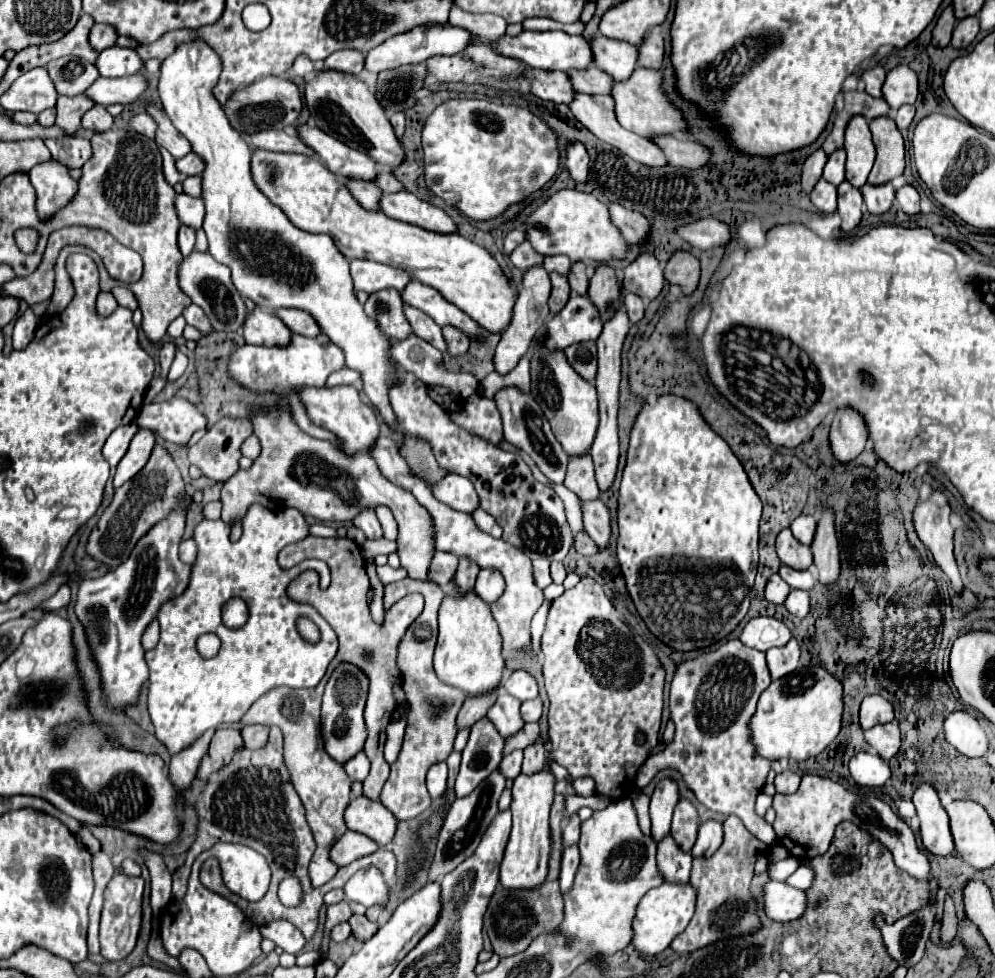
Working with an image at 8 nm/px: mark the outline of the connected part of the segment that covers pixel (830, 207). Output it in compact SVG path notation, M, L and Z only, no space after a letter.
M819 179L819 183L811 191L811 201L819 211L833 213L837 209L837 187L825 179Z

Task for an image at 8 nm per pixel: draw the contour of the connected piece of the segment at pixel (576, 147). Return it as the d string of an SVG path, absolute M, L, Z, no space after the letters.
M565 141L565 151L567 151L567 169L575 181L585 181L587 179L587 167L589 167L589 155L585 147L577 141Z

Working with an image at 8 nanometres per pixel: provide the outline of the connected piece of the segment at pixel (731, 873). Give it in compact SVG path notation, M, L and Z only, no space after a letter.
M737 817L725 819L723 845L715 851L713 857L693 861L691 885L697 891L697 907L683 935L677 935L671 943L671 949L675 953L691 953L717 939L725 939L729 935L737 937L747 931L755 931L759 927L761 921L753 911L755 903L749 899L749 885L761 849L770 849L770 847L759 841L753 833L749 833L747 827L741 823L741 819Z

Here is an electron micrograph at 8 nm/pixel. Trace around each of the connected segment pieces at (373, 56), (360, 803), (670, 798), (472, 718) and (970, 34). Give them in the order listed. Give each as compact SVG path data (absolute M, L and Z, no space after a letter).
M421 25L421 27L415 27L413 31L395 35L393 39L387 39L385 43L373 47L365 57L365 69L373 75L379 75L381 71L397 69L401 65L423 63L425 59L429 59L433 55L457 55L467 47L469 39L471 39L471 35L465 29L457 29L451 25L445 25L445 27L443 25L429 25L429 27Z
M369 797L353 799L345 811L345 821L349 829L367 835L379 847L391 843L397 831L397 817L383 803Z
M669 779L659 781L655 787L655 793L651 795L651 807L649 807L651 837L655 843L663 841L669 835L671 815L673 815L673 807L677 805L677 801L679 801L677 785Z
M493 691L493 695L489 695L489 699L465 699L459 715L457 715L457 729L469 729L473 727L481 717L485 717L487 709L495 703L499 691Z
M965 17L957 23L955 31L953 31L953 39L951 45L953 47L967 47L979 33L979 19L977 17Z

